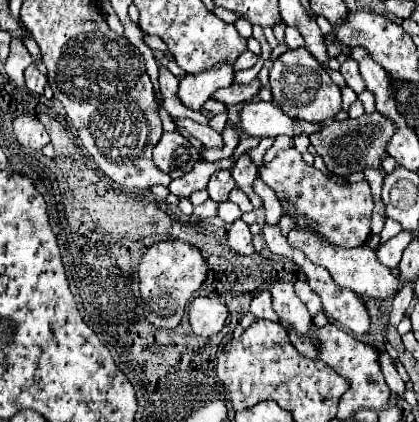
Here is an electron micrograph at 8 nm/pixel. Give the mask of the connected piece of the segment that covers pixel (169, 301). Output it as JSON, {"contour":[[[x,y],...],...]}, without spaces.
{"contour":[[[165,240],[146,248],[138,264],[140,296],[144,304],[144,316],[150,324],[166,330],[174,330],[192,298],[192,294],[202,286],[208,276],[208,264],[198,252],[198,248],[182,240]]]}

